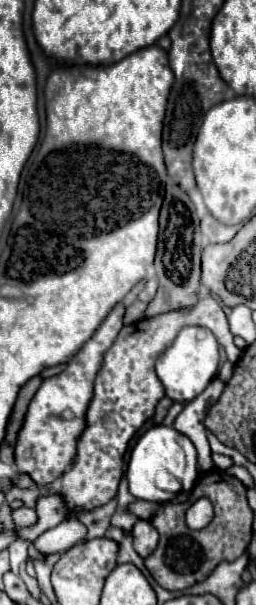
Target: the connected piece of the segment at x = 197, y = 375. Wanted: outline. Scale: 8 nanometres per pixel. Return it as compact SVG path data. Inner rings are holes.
M202 326L182 328L174 342L156 360L156 374L164 386L164 392L170 400L176 402L194 400L216 376L216 372L218 372L218 342L214 334Z

